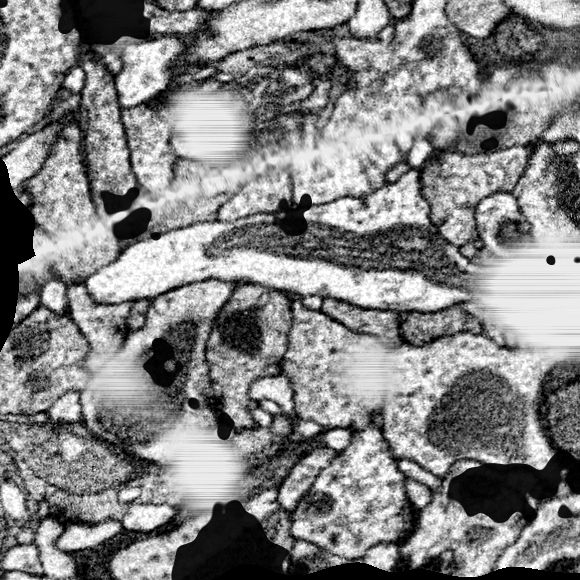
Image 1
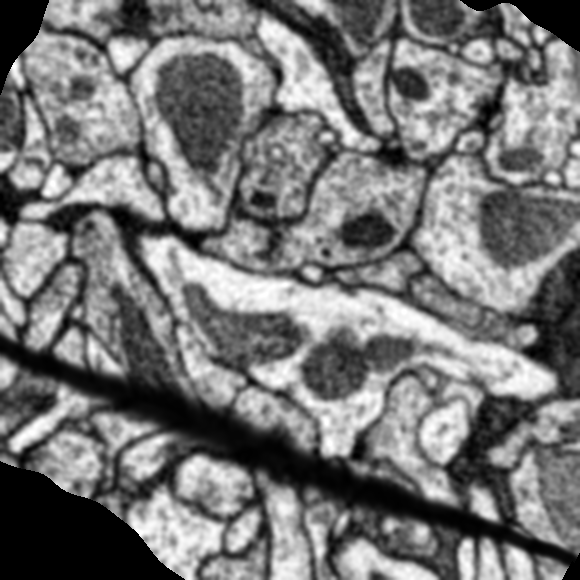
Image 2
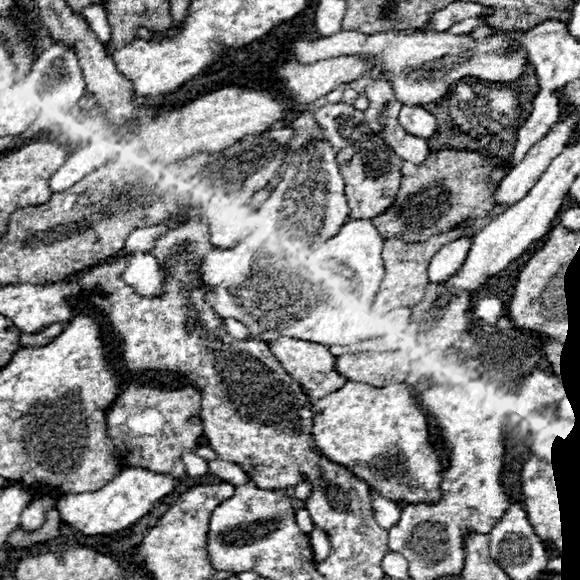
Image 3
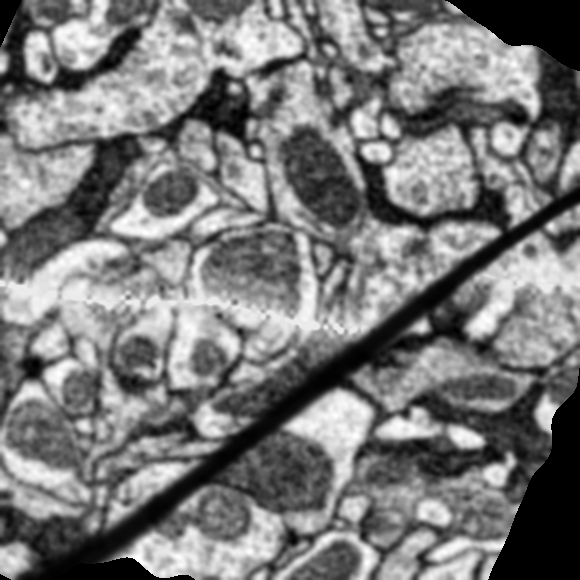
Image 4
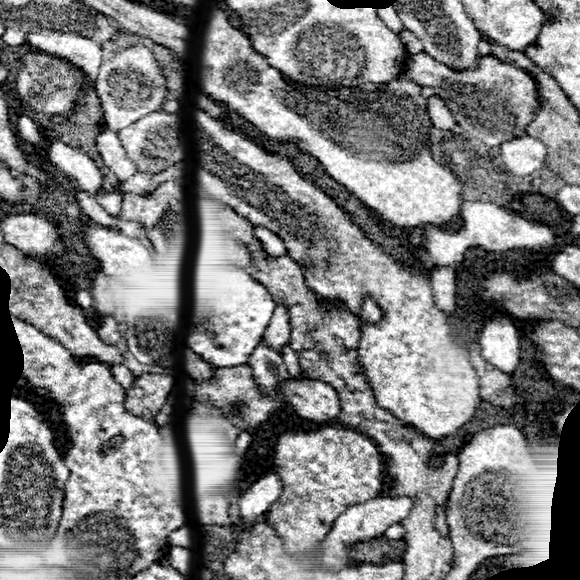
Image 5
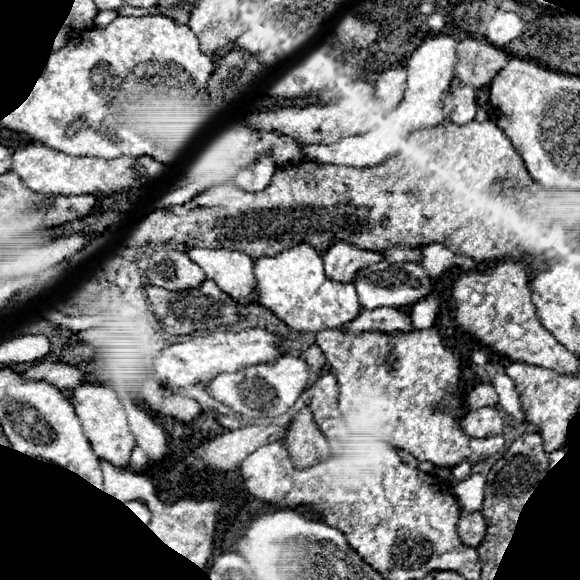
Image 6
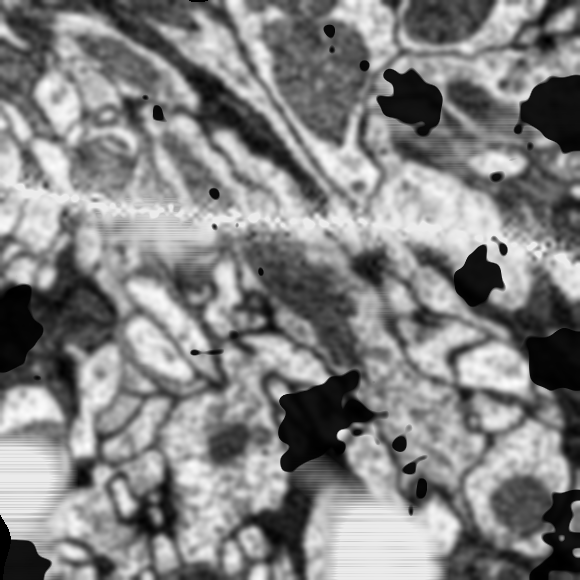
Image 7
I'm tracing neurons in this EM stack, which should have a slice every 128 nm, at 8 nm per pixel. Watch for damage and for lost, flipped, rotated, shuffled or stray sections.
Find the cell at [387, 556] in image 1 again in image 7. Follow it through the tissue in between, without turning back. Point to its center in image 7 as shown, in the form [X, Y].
[228, 462]

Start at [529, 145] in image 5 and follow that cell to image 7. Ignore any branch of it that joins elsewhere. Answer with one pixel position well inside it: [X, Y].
[495, 164]

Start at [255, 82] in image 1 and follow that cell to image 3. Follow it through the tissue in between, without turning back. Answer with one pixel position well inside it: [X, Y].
[79, 164]

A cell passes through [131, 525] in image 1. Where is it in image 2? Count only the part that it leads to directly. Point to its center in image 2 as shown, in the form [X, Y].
[306, 83]

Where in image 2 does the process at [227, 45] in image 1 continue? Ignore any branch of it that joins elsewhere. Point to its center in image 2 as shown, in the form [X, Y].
[225, 487]

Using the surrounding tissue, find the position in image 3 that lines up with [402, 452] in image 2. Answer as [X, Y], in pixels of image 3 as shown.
[420, 243]

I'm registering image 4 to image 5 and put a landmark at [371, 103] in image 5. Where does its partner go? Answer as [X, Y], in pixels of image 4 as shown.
[276, 484]

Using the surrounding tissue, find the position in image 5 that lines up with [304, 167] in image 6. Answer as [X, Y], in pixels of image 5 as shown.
[326, 269]

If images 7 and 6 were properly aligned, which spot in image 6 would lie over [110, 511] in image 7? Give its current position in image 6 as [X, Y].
[393, 511]

